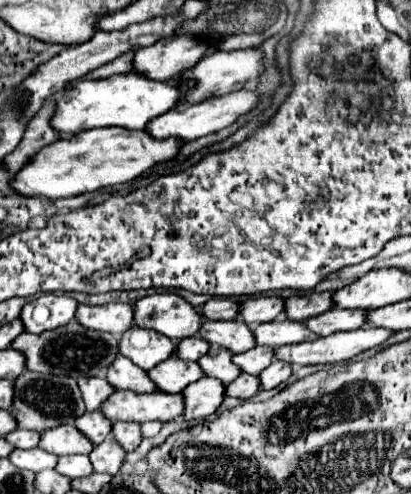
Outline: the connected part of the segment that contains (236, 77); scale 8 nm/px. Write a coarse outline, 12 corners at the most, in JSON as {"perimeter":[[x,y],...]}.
{"perimeter":[[261,48],[205,56],[183,78],[197,78],[195,104],[237,92],[265,72]]}

